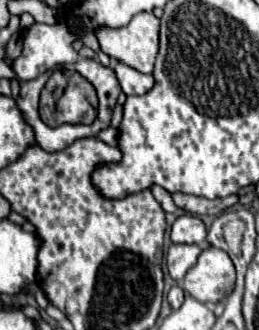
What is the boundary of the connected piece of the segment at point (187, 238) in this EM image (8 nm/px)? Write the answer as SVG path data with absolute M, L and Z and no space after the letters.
M182 214L172 224L170 238L174 244L200 244L206 240L206 226L198 216Z

